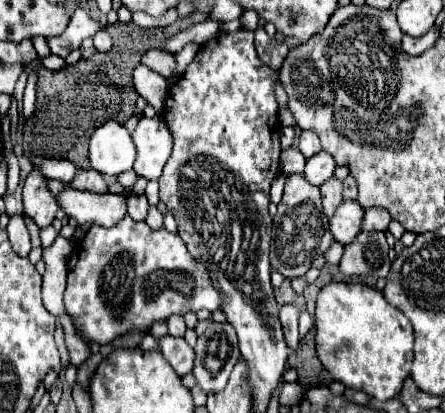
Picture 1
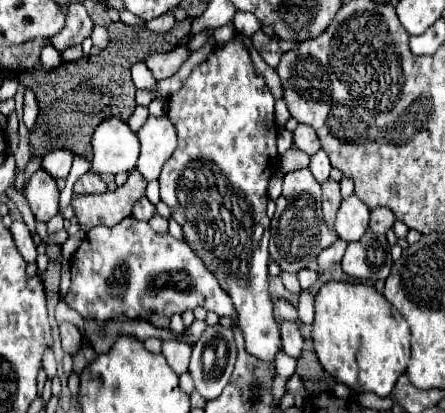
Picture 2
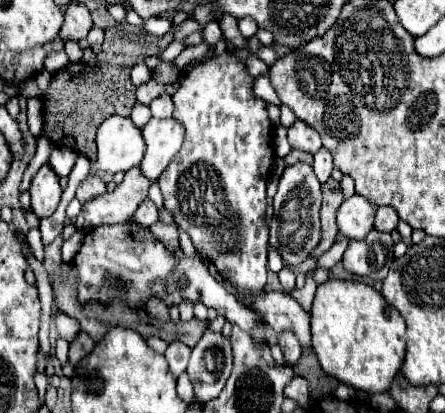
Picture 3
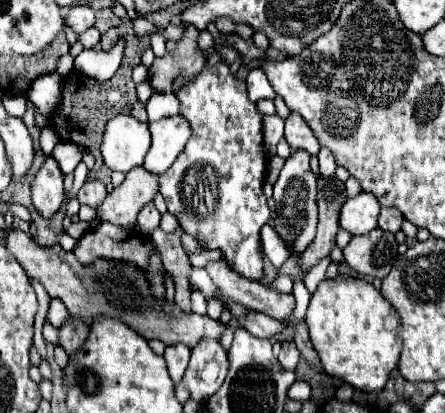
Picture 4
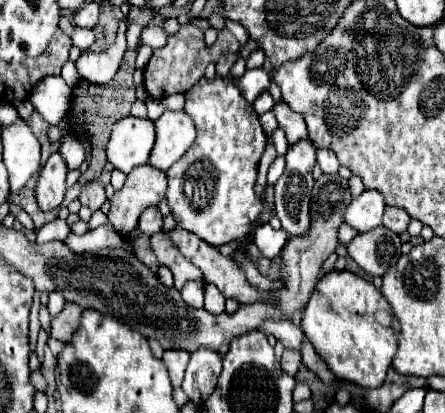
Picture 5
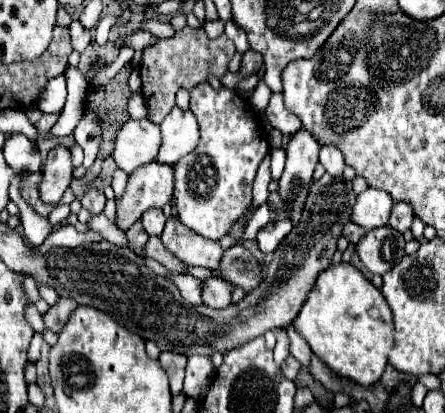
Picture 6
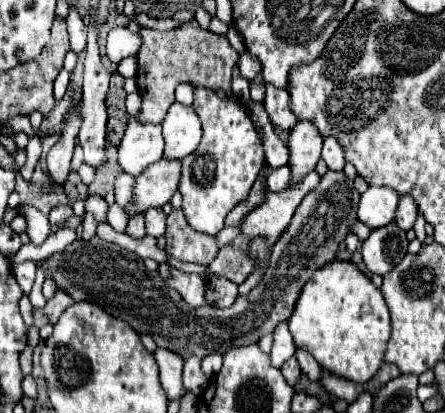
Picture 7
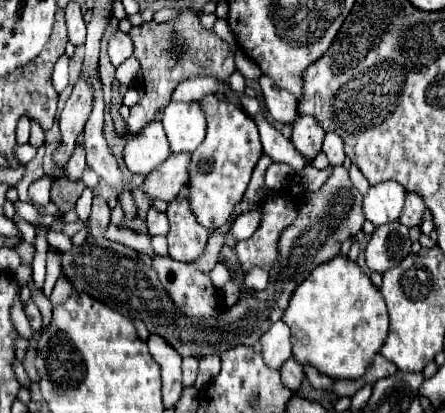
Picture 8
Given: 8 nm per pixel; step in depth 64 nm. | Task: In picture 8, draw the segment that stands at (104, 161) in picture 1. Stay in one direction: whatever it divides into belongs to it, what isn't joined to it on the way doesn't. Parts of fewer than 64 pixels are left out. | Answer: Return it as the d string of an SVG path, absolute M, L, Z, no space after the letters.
M150 122L138 134L132 134L124 144L124 164L132 174L148 174L152 168L160 166L168 156L168 140L162 124Z

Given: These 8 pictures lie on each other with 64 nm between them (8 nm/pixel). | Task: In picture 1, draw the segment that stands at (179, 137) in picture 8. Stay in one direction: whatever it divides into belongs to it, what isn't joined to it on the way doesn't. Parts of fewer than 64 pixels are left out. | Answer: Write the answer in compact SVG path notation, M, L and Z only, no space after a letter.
M144 116L132 132L132 140L138 152L134 172L146 180L158 180L172 152L172 134L164 120L160 116Z

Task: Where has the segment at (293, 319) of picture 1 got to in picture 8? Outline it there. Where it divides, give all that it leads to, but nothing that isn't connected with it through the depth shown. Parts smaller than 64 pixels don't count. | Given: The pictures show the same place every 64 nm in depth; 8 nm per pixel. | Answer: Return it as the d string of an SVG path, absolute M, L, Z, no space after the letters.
M288 358L288 360L284 362L284 366L280 368L280 372L282 372L282 382L284 382L292 392L296 392L298 386L300 386L300 382L302 382L302 378L304 378L304 368L302 368L302 364L296 362L294 358Z

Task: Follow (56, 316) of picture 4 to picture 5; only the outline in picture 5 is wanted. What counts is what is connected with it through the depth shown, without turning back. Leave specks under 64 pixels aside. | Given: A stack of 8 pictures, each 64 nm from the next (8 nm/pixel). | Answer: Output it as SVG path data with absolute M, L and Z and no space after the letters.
M50 294L50 302L48 302L48 312L50 312L50 318L56 318L64 308L64 298L60 294Z

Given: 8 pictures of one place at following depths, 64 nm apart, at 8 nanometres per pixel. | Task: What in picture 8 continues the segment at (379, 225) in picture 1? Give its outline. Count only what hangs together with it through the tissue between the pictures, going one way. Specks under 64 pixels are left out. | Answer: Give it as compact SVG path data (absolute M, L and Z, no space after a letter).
M408 192L398 222L404 224L404 226L408 226L408 228L412 228L412 226L416 226L420 222L420 218L422 218L424 212L426 212L426 208L424 208L422 198L418 194L414 194L414 192Z

